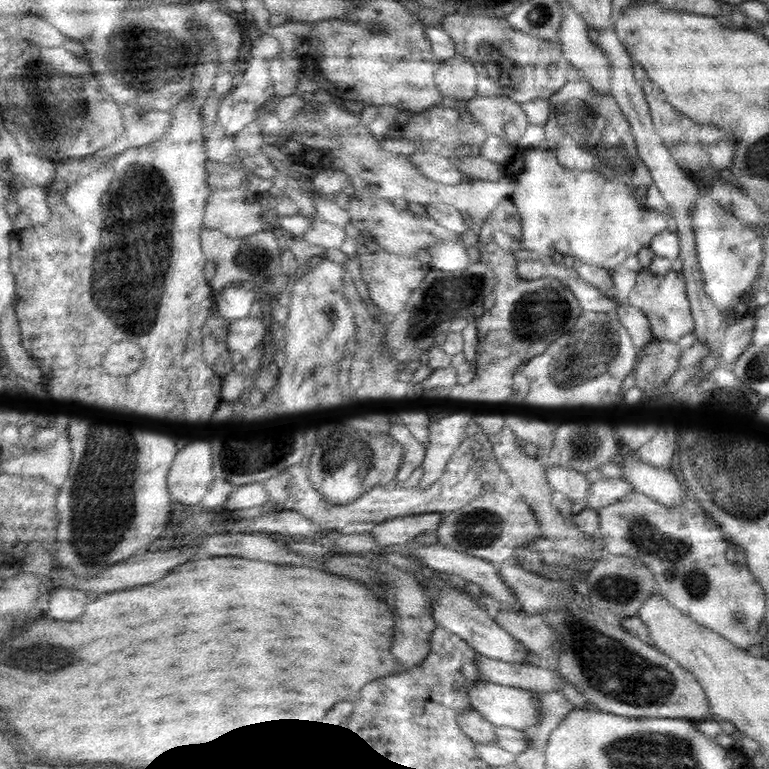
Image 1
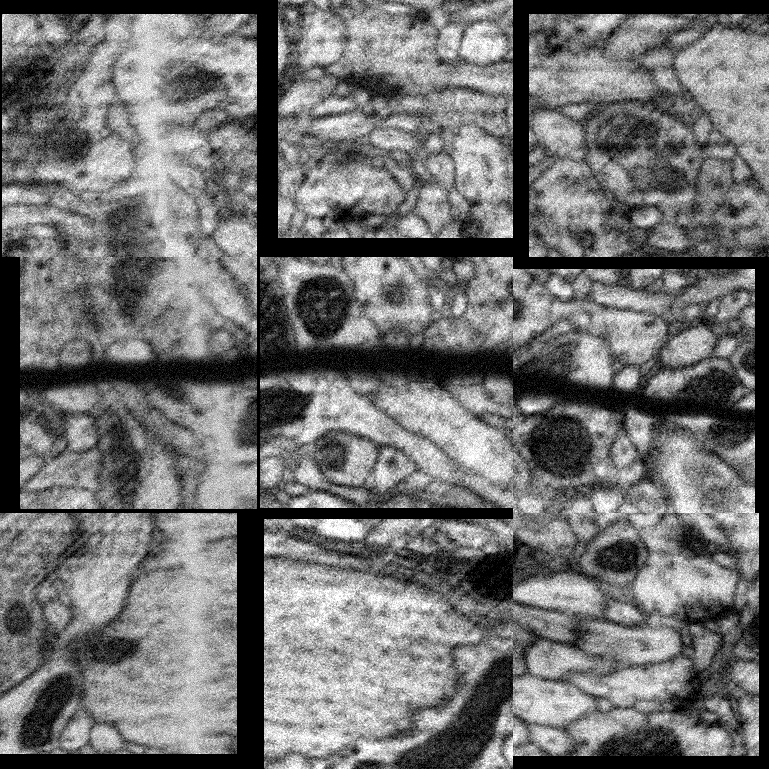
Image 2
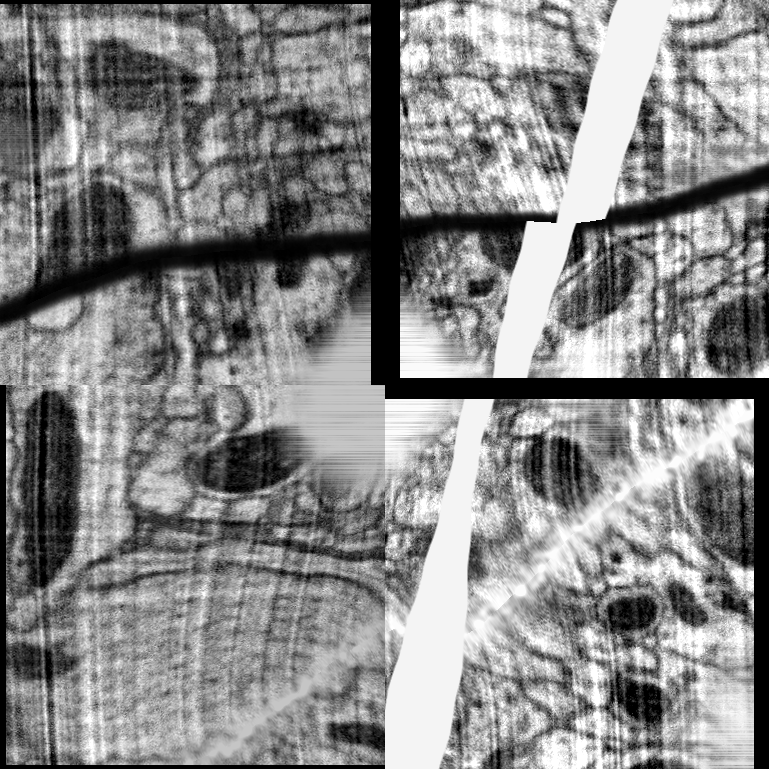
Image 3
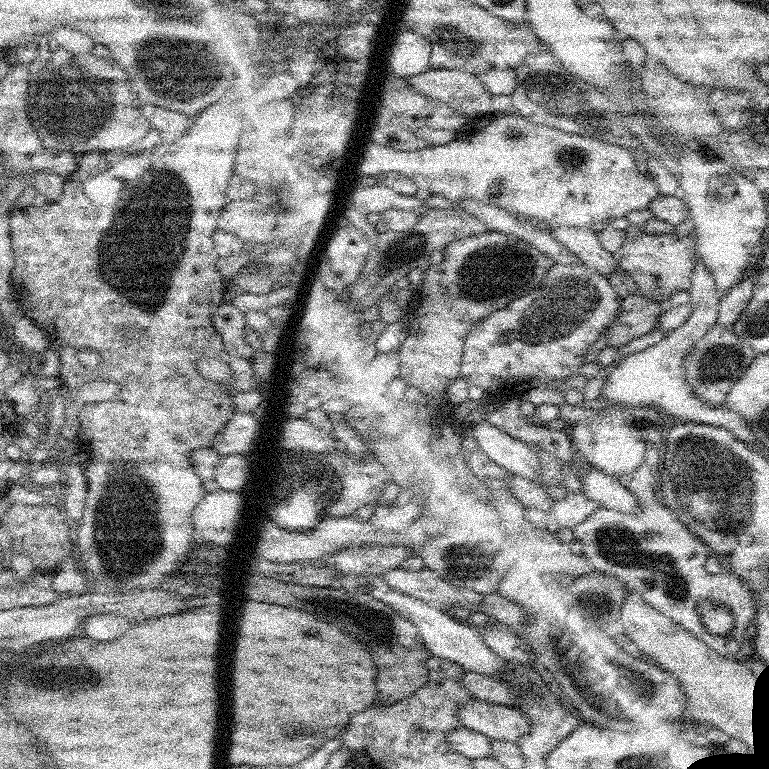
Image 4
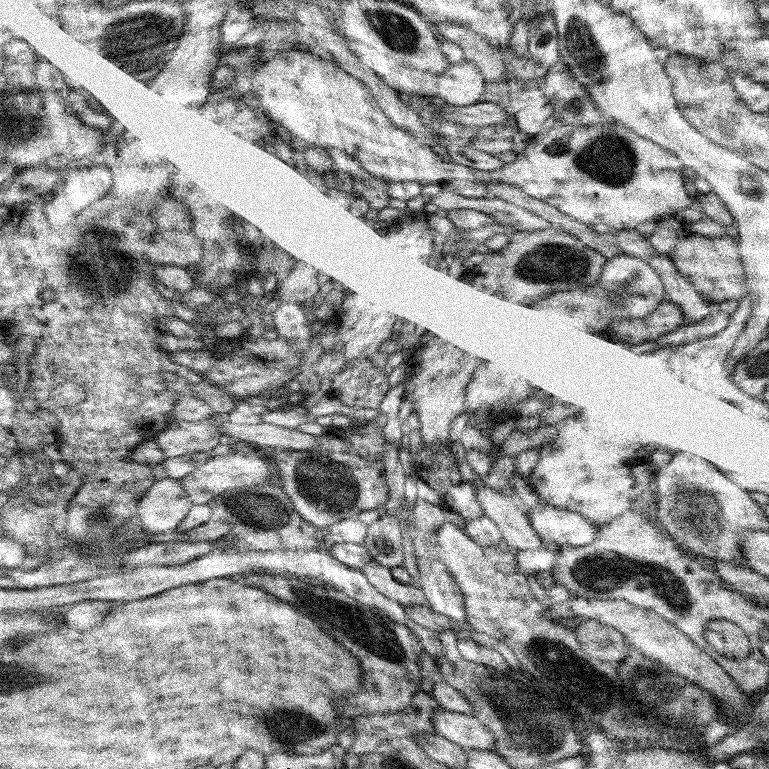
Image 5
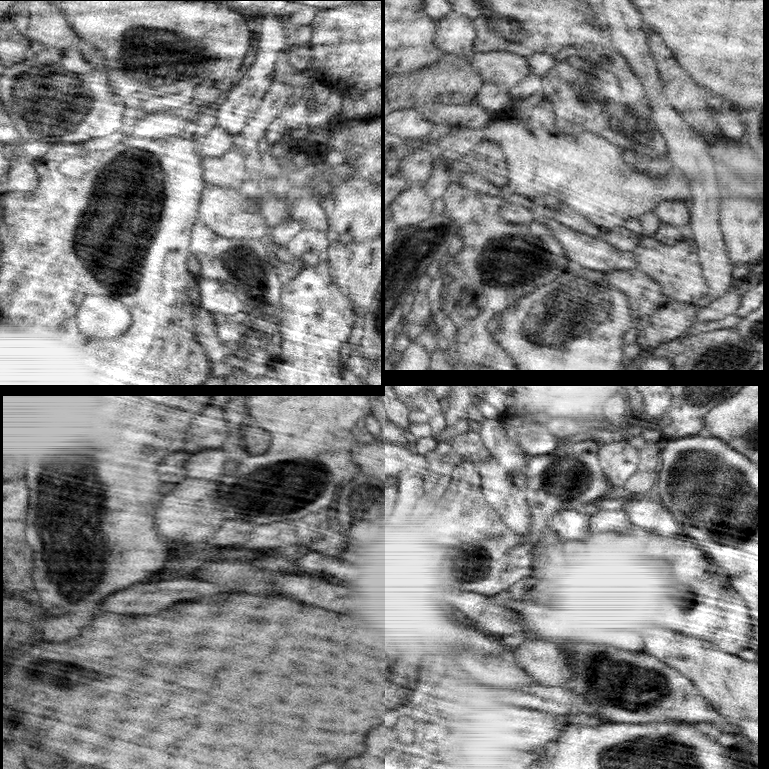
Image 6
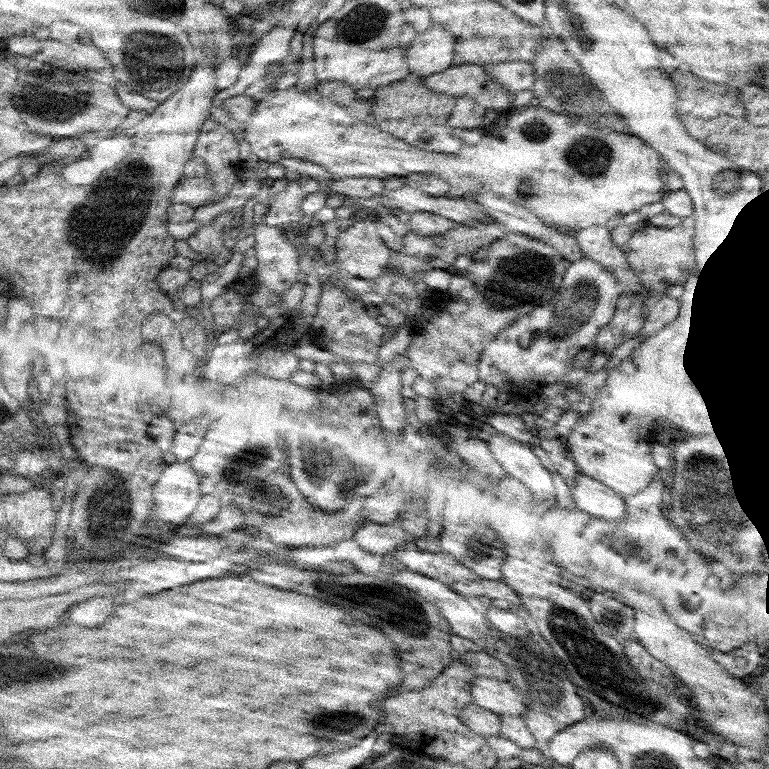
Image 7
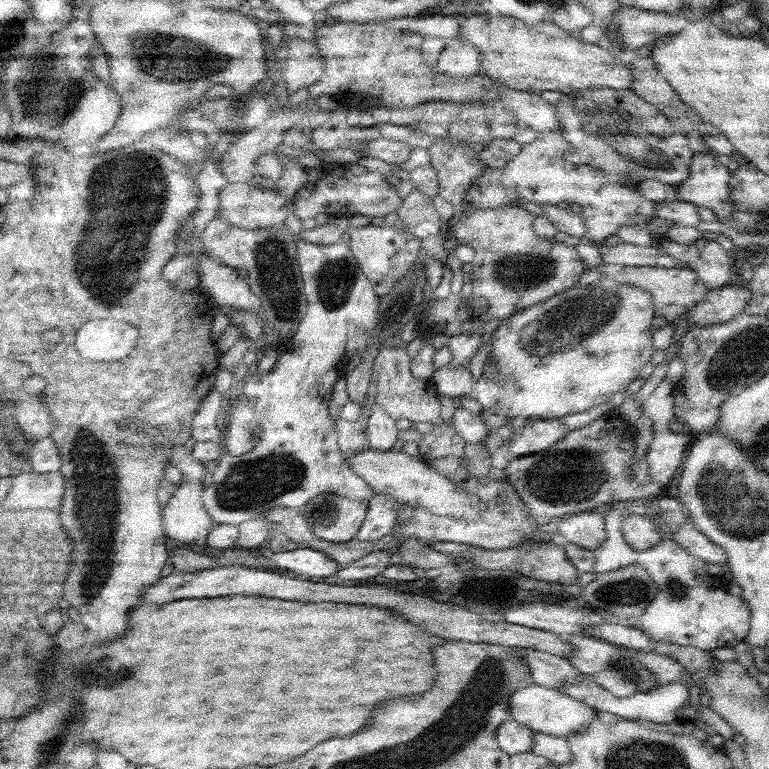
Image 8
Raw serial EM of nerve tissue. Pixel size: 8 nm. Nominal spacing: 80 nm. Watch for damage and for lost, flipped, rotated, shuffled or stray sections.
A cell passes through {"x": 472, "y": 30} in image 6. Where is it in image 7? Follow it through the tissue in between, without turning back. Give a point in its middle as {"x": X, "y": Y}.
{"x": 432, "y": 52}

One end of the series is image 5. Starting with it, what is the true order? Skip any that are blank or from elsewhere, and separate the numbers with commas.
5, 7, 4, 1, 6, 3, 8, 2

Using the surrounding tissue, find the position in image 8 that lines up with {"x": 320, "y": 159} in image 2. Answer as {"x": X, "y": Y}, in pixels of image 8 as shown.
{"x": 311, "y": 167}

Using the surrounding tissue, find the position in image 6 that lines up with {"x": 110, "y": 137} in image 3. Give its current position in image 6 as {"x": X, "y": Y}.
{"x": 145, "y": 112}

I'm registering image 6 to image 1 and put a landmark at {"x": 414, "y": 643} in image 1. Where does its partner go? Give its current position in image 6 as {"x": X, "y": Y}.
{"x": 403, "y": 675}

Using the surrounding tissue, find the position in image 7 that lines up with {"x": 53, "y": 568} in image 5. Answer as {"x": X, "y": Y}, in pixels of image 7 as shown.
{"x": 62, "y": 561}

